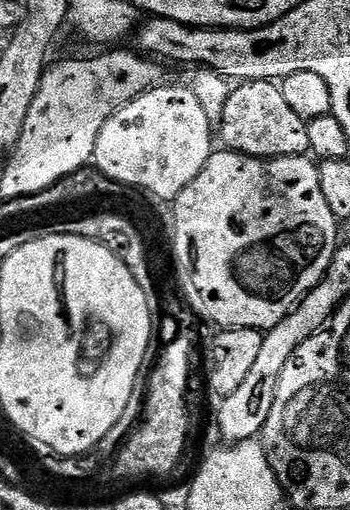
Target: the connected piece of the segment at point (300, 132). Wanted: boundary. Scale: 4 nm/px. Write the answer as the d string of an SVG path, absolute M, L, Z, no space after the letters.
M246 81L234 88L227 107L223 107L219 141L228 152L262 159L303 157L309 153L307 122L283 100L280 84L271 81Z

